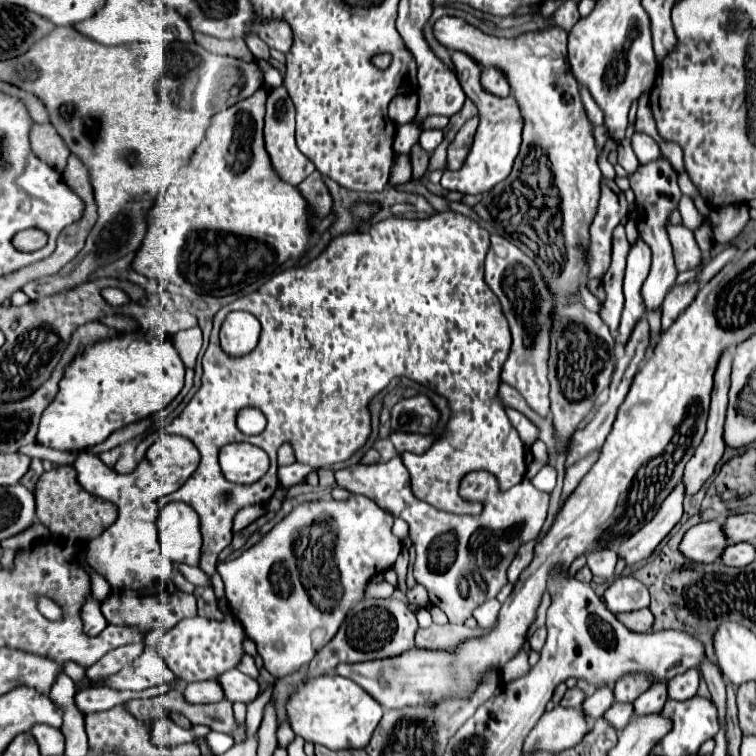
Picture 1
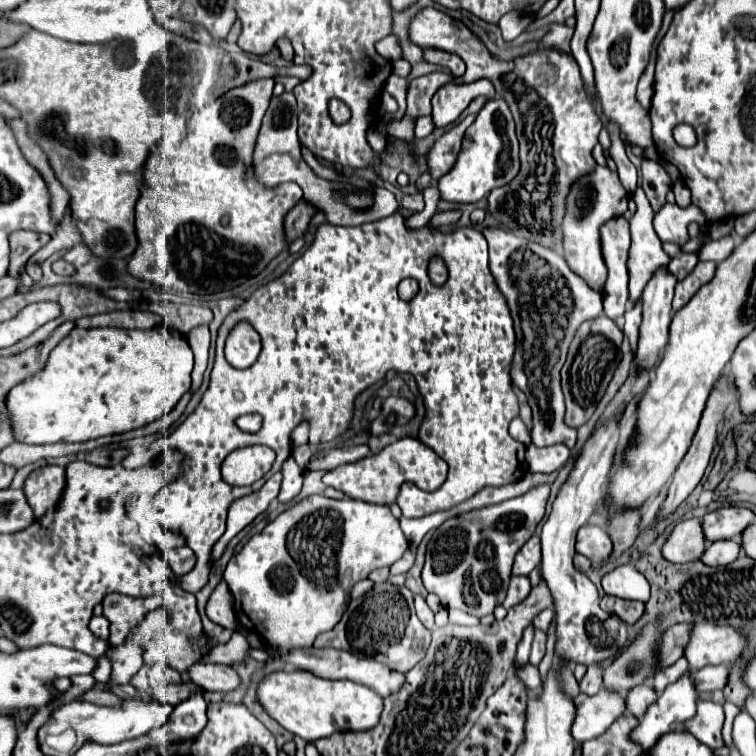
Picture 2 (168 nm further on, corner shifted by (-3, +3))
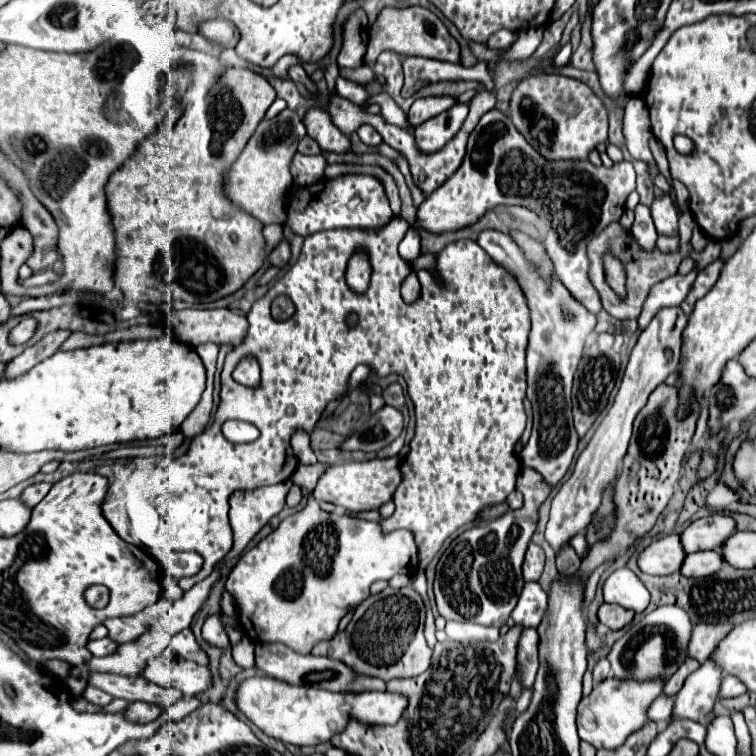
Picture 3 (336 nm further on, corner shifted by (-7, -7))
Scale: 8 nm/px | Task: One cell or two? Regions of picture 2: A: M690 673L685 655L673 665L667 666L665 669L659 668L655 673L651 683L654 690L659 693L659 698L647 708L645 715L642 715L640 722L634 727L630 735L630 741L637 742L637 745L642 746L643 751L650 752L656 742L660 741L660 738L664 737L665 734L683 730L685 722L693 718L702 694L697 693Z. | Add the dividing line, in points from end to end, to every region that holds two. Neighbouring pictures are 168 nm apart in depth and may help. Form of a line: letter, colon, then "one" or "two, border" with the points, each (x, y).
A: two, border (688, 671), (671, 682), (659, 693)

